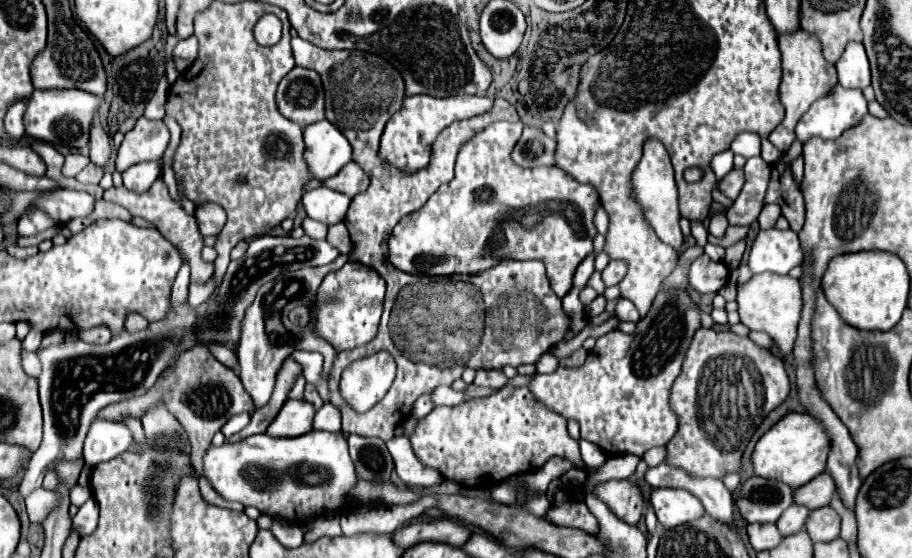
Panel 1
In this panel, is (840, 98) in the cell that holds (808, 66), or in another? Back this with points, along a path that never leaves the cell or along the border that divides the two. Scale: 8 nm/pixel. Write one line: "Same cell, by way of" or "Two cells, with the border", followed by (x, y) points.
Two cells, with the border (796, 138), (795, 130), (799, 120), (817, 100), (820, 100), (823, 96), (831, 95), (833, 88), (838, 83)

